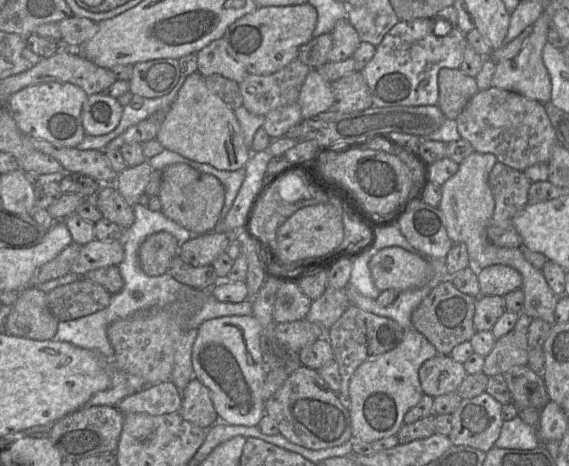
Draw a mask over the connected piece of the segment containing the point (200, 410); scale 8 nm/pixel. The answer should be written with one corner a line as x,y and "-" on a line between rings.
193,377
181,392
181,416
204,429
209,429
218,422
218,414
213,406
209,389

